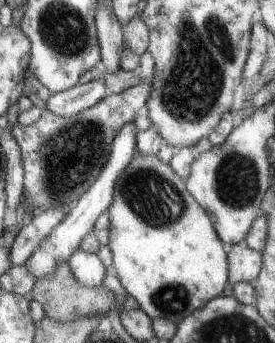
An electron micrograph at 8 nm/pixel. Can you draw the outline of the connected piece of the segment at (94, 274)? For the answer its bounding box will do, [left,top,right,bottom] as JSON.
[67,249,107,287]

